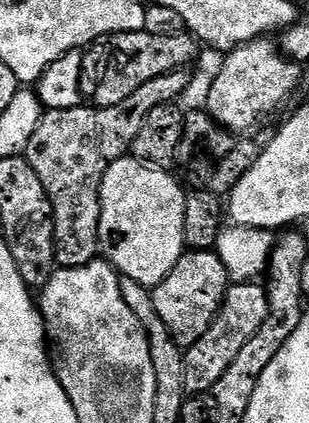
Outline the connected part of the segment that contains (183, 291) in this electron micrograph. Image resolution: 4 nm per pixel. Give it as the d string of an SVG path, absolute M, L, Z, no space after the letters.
M189 250L182 254L179 264L175 264L175 268L171 268L169 275L158 286L152 287L155 312L159 312L159 320L163 320L163 324L167 324L171 336L177 343L182 348L188 348L191 344L195 344L195 340L199 340L199 336L203 336L203 332L207 332L207 328L211 328L211 324L217 319L217 313L221 310L221 305L225 302L225 293L229 290L230 285L231 279L227 268L216 252Z

